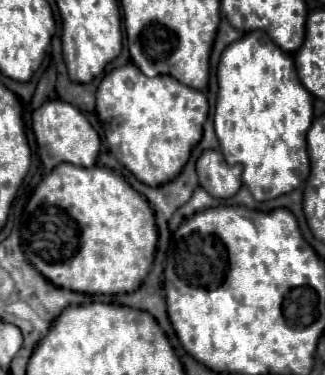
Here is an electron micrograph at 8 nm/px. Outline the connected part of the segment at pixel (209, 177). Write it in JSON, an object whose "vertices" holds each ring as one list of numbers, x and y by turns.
{"vertices":[[205,150,197,160,199,186,215,198,229,198,241,188,239,168,229,166,219,150]]}

